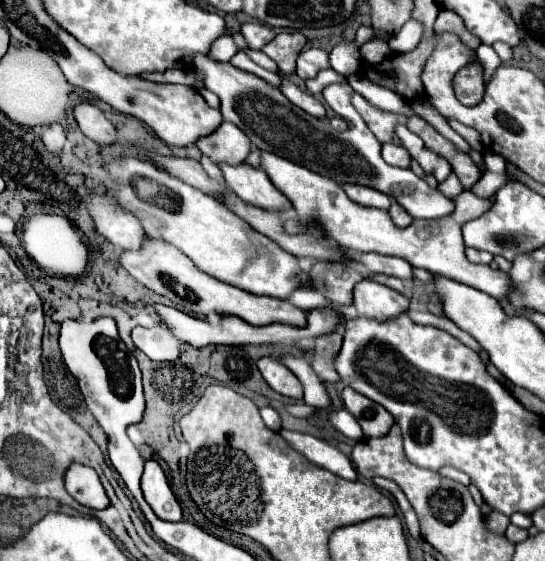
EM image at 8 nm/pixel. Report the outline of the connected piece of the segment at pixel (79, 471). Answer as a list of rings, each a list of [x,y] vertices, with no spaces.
[[[81,464],[69,466],[69,470],[65,472],[65,488],[79,504],[87,508],[103,510],[109,506],[109,498],[93,468]]]

